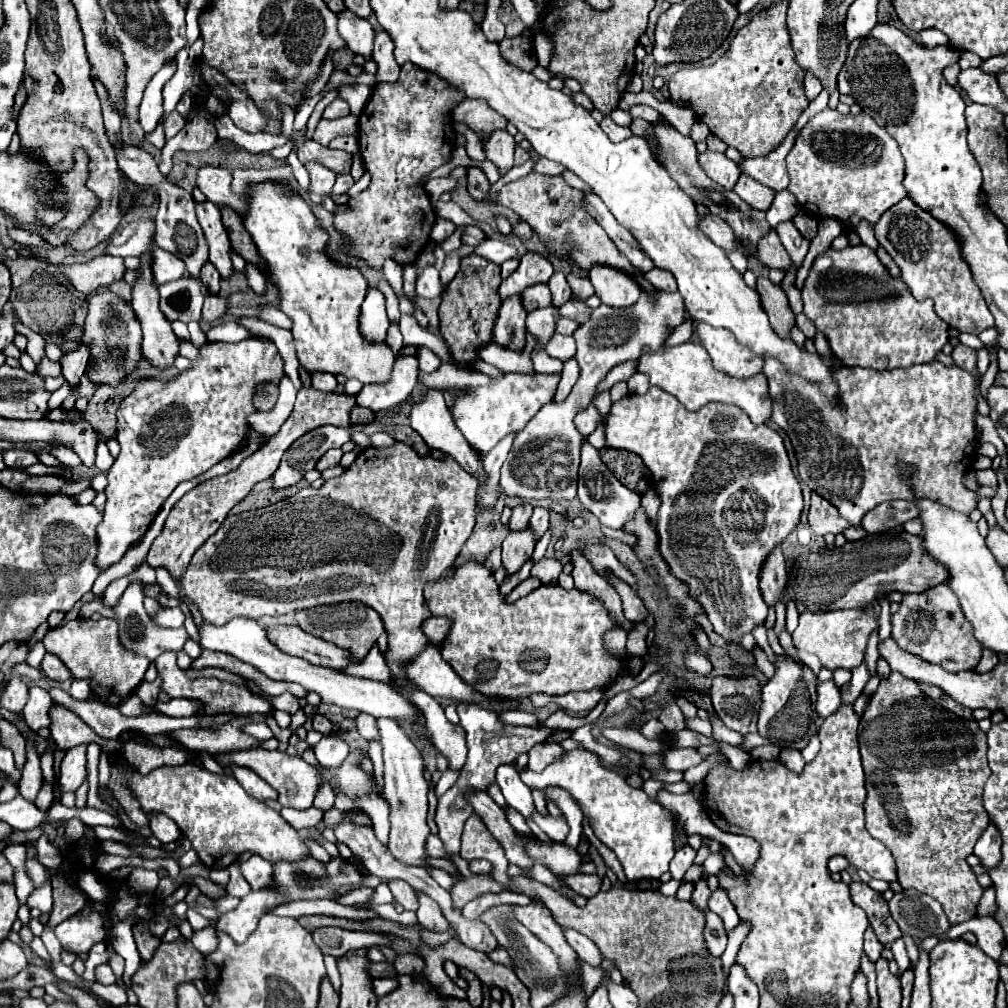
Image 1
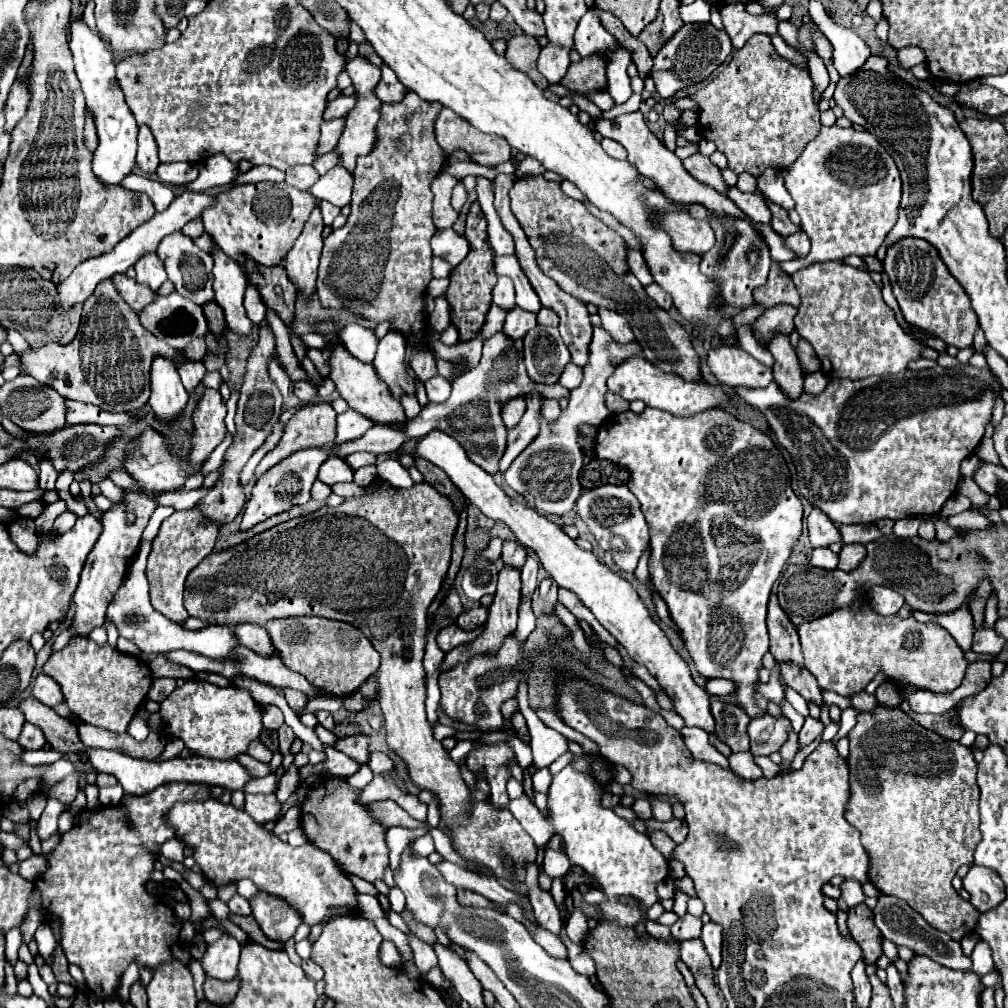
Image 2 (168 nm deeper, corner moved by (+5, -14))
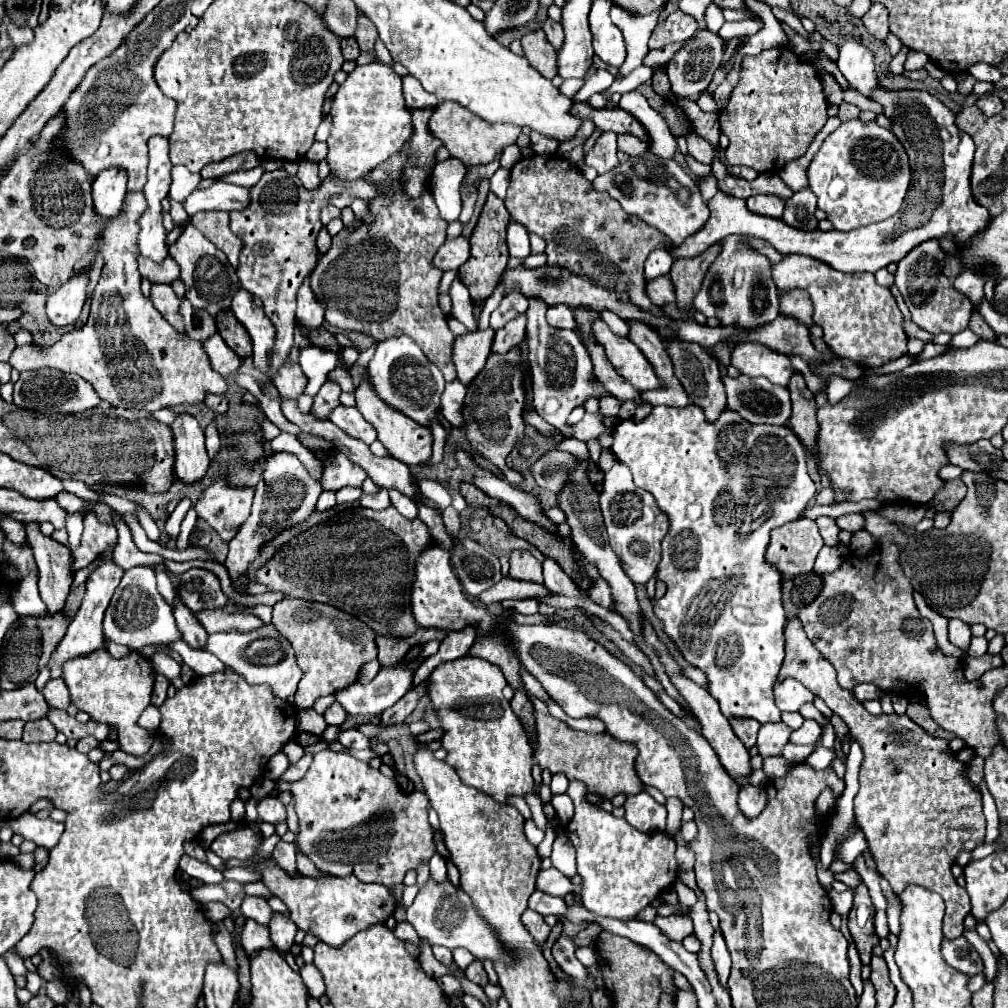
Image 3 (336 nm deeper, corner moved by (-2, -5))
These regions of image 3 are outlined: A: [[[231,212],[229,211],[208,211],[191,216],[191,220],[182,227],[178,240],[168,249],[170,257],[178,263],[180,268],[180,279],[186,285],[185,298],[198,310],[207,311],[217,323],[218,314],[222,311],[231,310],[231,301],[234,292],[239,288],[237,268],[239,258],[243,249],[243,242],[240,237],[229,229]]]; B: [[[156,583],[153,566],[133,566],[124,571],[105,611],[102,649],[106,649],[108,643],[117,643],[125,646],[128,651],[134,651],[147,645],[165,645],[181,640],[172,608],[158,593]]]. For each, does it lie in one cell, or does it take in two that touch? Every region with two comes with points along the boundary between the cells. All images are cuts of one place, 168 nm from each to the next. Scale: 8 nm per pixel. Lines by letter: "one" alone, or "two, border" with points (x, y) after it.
A: two, border (190, 221), (214, 244), (236, 268)
B: one

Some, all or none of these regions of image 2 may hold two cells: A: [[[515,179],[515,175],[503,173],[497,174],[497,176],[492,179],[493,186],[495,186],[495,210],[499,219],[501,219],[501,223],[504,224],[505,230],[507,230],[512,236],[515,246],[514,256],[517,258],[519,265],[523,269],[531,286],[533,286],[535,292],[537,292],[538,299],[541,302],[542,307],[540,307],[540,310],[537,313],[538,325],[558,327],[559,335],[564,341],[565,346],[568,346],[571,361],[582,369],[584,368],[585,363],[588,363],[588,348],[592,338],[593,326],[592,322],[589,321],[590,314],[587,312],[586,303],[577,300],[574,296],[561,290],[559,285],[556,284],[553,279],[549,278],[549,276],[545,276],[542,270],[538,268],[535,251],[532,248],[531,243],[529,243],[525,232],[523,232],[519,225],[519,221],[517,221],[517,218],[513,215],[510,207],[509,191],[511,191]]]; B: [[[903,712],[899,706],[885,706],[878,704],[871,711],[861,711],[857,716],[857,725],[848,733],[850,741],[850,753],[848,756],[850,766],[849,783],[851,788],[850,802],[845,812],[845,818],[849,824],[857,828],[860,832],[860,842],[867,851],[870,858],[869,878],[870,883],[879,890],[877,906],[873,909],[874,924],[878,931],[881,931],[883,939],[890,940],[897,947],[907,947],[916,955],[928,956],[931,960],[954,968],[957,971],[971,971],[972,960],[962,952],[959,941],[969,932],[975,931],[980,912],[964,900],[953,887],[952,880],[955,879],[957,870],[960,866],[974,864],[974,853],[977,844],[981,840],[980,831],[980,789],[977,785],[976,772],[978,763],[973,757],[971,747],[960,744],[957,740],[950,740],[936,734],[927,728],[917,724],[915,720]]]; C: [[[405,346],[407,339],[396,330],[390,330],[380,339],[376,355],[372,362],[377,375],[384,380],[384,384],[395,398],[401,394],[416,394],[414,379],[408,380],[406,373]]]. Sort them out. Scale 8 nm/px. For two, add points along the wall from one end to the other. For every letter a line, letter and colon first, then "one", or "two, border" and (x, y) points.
A: two, border (542, 307), (547, 306), (557, 314), (558, 326)
B: two, border (880, 893), (900, 897), (933, 927), (944, 931), (952, 939), (958, 941)
C: one

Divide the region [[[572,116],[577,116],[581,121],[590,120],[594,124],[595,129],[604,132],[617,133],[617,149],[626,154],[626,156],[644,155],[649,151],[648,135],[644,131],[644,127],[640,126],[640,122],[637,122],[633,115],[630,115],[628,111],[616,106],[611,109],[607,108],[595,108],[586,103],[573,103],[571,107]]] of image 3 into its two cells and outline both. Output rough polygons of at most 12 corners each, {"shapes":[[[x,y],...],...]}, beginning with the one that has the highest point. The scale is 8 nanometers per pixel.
{"shapes":[[[573,103],[572,116],[590,120],[595,129],[630,134],[648,143],[633,115],[616,106],[595,108]],[[617,134],[617,149],[626,156],[644,155],[649,143]]]}

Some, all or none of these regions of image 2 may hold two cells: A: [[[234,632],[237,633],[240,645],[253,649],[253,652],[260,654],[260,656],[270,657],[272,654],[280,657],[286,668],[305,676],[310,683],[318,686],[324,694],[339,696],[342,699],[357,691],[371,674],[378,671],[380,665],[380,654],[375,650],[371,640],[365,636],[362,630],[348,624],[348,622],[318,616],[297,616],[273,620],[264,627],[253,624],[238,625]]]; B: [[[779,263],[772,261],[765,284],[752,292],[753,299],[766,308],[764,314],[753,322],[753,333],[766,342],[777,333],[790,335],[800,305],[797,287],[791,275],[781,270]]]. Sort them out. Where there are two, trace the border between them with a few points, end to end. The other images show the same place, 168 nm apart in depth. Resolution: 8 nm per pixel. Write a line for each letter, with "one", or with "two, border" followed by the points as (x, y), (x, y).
A: two, border (264, 626), (272, 646), (279, 656)
B: two, border (797, 307), (788, 303), (777, 303), (766, 309)

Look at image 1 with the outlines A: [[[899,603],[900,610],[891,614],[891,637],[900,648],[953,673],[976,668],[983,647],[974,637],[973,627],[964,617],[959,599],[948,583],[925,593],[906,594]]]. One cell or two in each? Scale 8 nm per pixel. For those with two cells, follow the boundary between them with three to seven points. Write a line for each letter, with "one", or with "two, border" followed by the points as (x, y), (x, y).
A: one

